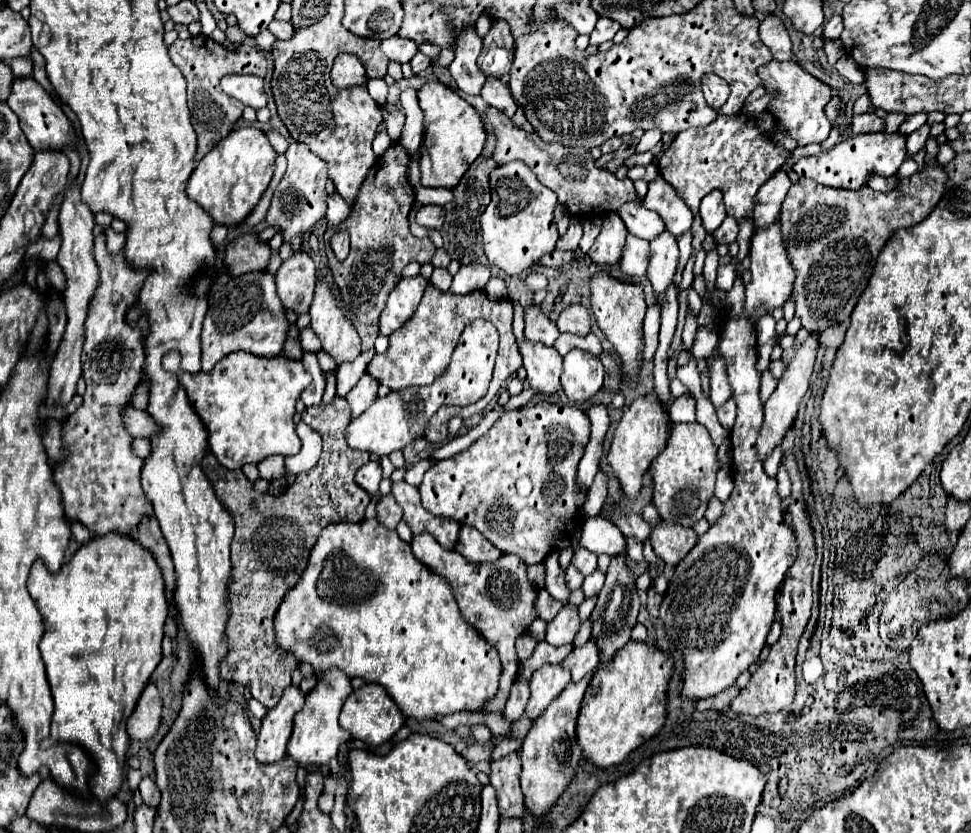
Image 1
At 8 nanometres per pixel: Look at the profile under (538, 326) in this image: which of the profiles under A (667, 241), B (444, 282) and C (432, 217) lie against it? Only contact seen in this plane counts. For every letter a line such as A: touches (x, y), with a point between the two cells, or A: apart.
A: apart
B: apart
C: apart

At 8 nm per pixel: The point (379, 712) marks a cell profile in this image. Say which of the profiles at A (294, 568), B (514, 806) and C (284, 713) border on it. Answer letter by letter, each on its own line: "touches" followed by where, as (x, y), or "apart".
A: apart
B: apart
C: apart

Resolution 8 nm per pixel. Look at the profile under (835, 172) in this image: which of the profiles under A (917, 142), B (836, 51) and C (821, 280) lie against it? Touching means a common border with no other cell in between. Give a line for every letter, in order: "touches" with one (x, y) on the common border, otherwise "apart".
A: touches (905, 146)
B: apart
C: touches (831, 186)

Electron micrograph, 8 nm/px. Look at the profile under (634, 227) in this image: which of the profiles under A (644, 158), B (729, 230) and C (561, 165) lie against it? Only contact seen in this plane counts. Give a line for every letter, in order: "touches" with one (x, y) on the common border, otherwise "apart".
A: apart
B: apart
C: touches (626, 202)

